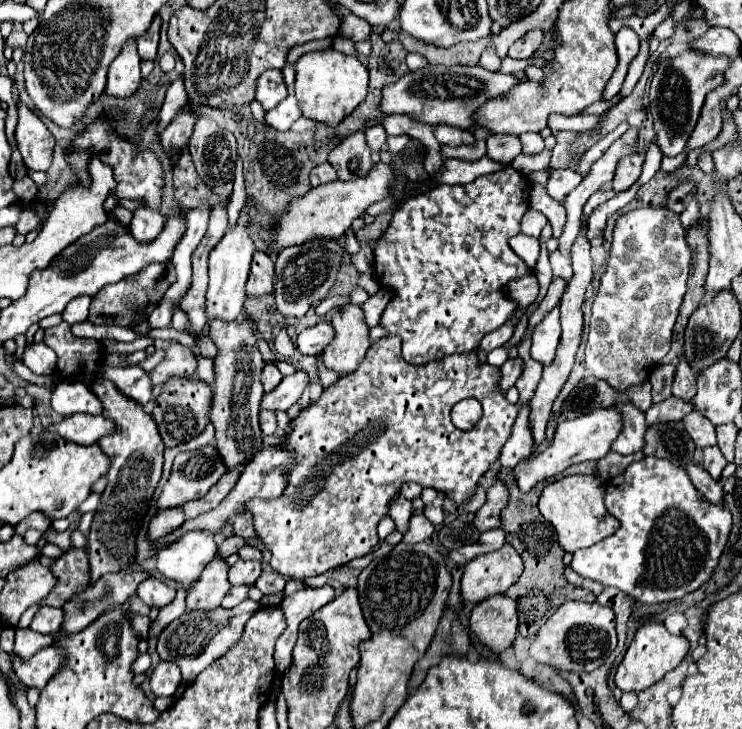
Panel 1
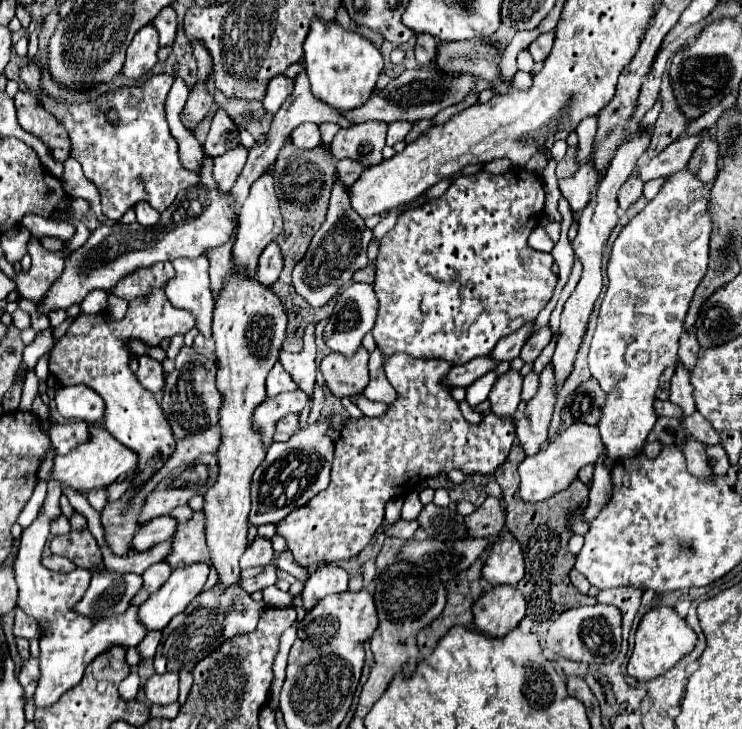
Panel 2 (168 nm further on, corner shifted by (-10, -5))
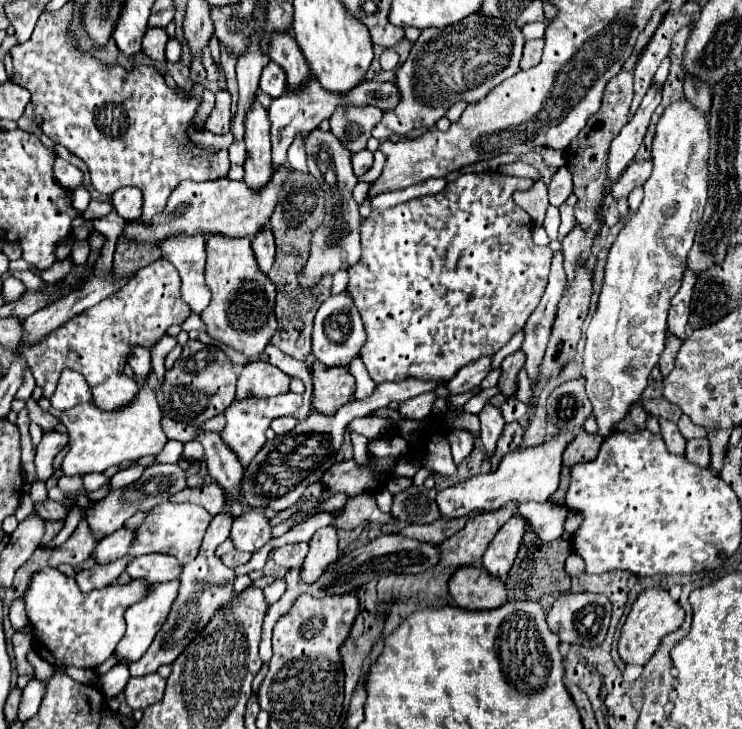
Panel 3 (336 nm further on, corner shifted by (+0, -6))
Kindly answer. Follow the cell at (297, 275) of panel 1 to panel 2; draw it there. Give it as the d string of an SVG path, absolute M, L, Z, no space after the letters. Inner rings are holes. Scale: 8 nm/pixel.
M336 176L332 196L330 196L330 210L328 210L326 222L314 234L306 256L294 268L292 284L294 284L296 292L306 302L310 302L310 306L314 306L314 308L324 306L344 284L348 284L352 280L352 274L356 270L360 270L368 264L366 248L368 248L370 240L372 240L372 230L366 228L364 218L358 216L352 210L348 188Z

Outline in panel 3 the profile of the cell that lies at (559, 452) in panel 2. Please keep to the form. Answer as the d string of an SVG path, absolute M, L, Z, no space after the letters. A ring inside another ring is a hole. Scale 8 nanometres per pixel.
M560 431L558 435L554 435L550 441L542 443L542 445L504 455L500 467L494 473L474 475L466 483L442 489L436 497L440 513L444 517L454 519L454 517L468 515L470 511L482 511L482 513L496 511L510 501L516 501L516 503L530 503L530 501L544 503L544 501L548 501L548 497L552 497L552 493L558 489L558 477L560 477L560 469L562 469L562 453L566 451L566 447L572 439L574 439L572 431Z

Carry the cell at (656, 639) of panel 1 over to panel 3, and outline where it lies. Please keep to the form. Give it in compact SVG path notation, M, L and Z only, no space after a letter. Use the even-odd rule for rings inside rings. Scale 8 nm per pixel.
M660 587L646 589L636 599L636 603L632 605L632 611L626 617L626 623L622 627L622 635L620 635L620 641L618 641L618 653L620 653L622 661L626 665L628 663L646 665L652 659L652 655L656 653L656 649L660 647L662 639L666 635L674 633L676 629L680 629L682 623L684 623L684 611L682 611L682 607L676 601L672 601L668 591L664 591Z

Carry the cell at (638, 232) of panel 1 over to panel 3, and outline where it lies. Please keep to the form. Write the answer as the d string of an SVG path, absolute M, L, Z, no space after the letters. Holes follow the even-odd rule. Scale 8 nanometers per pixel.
M686 99L672 103L656 125L656 137L652 143L654 171L644 183L644 199L640 209L626 221L616 241L610 247L604 267L604 285L598 297L598 307L586 329L584 347L584 379L586 393L592 403L592 413L598 423L598 435L606 439L616 431L616 423L628 417L630 407L640 401L642 391L648 385L652 367L658 365L660 353L666 343L666 317L668 307L676 291L680 289L688 251L694 245L706 199L708 199L708 117L696 111Z

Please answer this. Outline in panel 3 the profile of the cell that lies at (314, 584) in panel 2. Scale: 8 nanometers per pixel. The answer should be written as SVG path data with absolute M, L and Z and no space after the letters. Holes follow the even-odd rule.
M324 527L314 533L310 541L310 551L306 555L306 561L302 565L302 579L304 583L316 583L332 563L338 559L338 539L336 529Z

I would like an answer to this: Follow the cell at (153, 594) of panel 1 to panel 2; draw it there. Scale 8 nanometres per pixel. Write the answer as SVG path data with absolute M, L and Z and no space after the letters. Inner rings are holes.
M158 562L154 566L150 566L142 578L144 578L144 588L148 592L158 590L158 586L162 586L162 582L166 582L166 578L172 574L172 566L168 562Z

